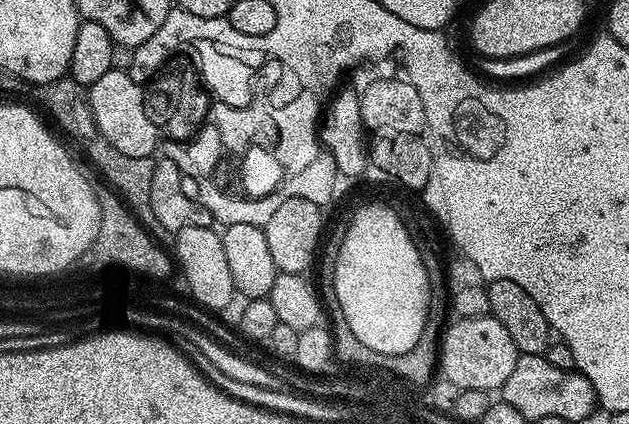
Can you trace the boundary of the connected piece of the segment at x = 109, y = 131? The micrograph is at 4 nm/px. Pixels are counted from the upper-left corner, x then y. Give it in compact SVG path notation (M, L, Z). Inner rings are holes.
M114 67L99 79L99 83L88 86L87 100L99 131L123 155L131 155L135 159L153 157L158 152L158 122L147 115L145 110L145 89L137 86L138 78L132 72L124 73L120 67Z

